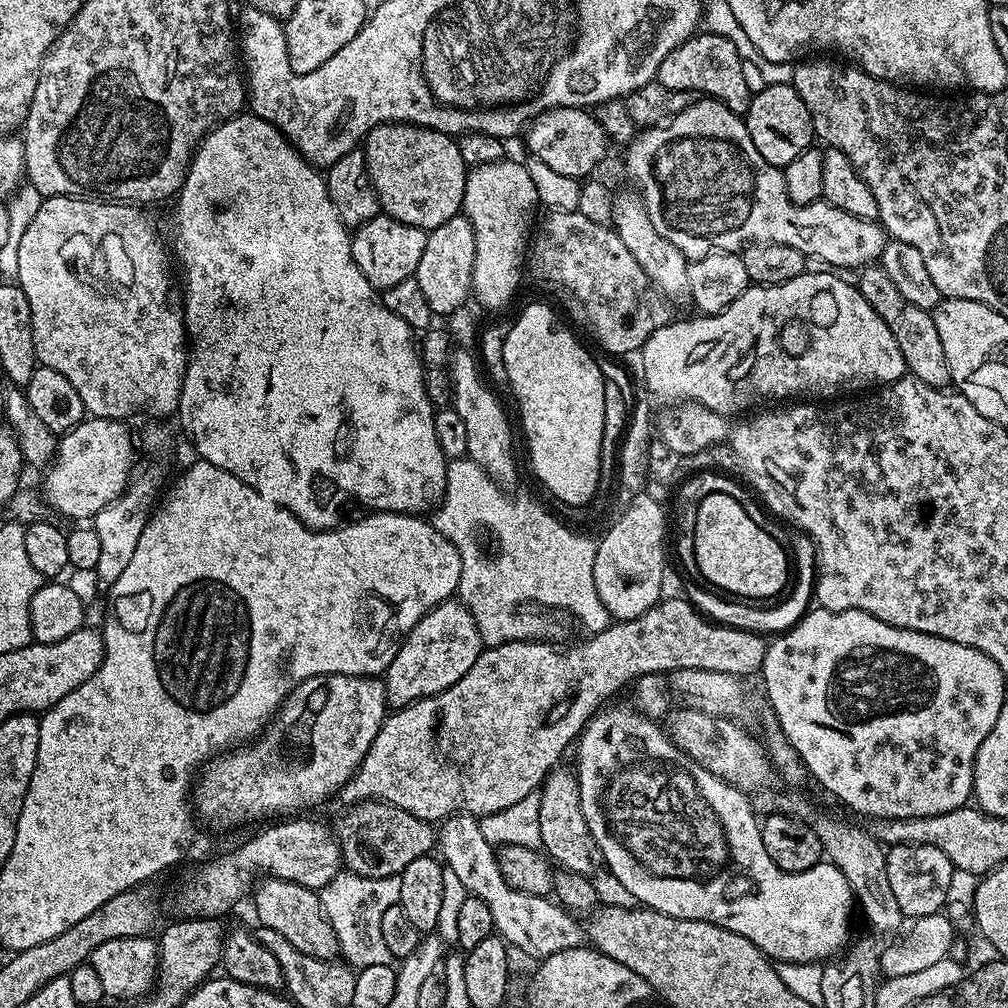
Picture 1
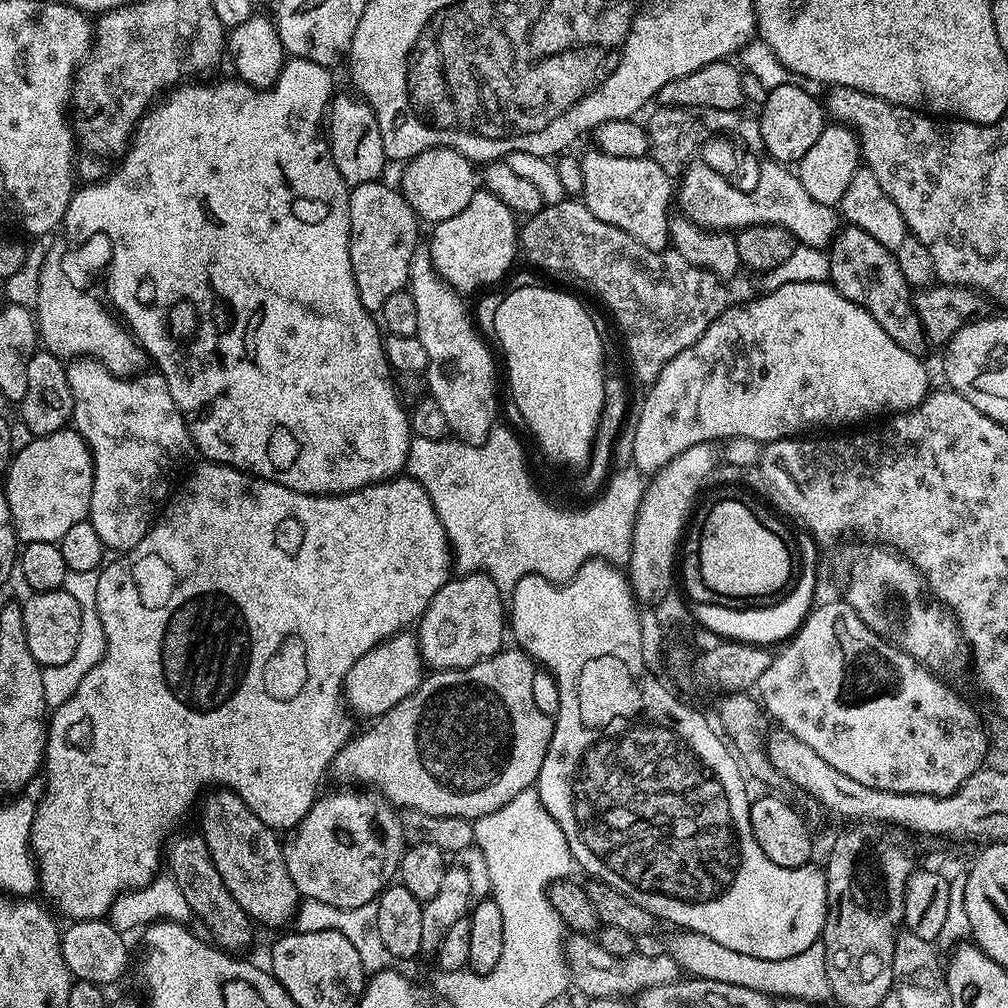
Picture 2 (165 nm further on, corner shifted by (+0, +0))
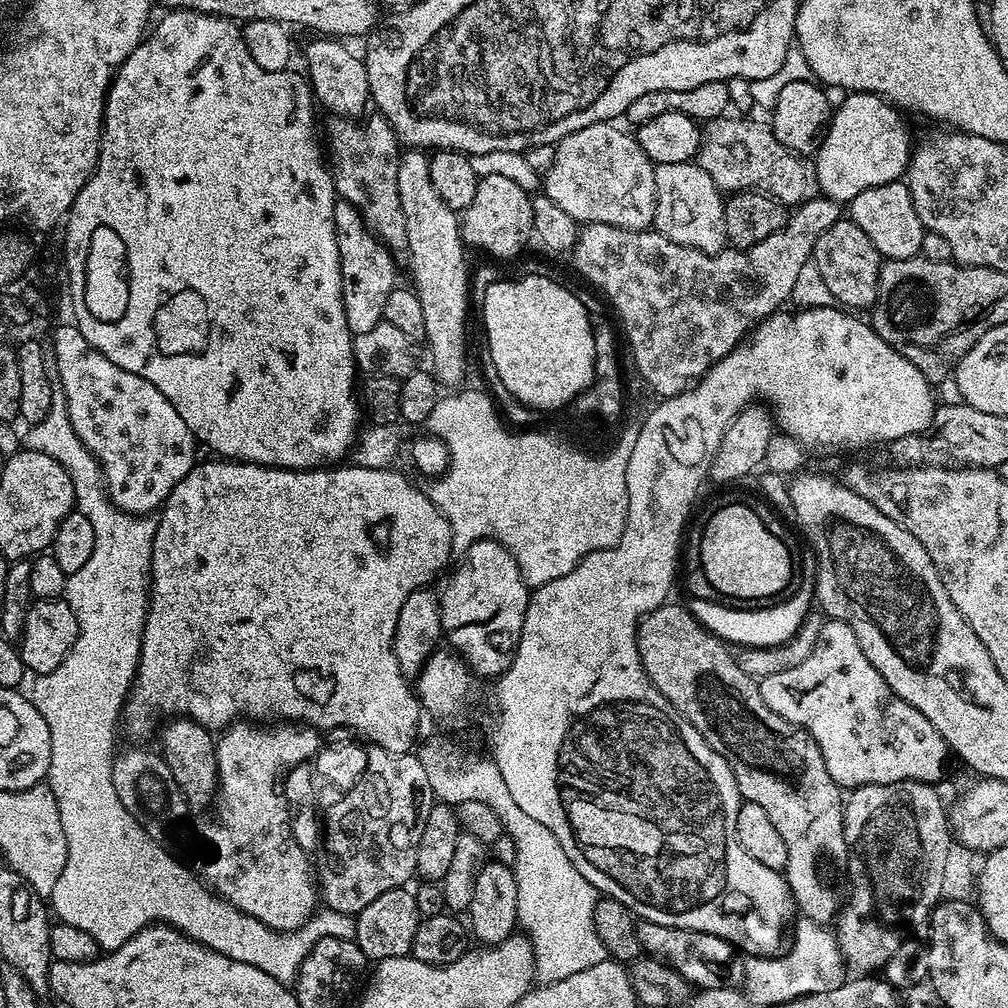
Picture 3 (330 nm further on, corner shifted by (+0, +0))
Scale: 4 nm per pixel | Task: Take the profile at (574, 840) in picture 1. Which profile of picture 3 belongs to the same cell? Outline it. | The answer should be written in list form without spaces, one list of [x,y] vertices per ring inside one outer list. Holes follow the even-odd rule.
[[[649,920],[637,923],[640,947],[649,957],[672,967],[697,989],[735,988],[744,983],[744,962],[737,949],[722,938],[689,928],[662,926]]]

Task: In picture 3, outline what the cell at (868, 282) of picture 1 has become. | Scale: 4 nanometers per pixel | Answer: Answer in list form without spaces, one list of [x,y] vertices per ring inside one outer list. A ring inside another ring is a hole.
[[[841,218],[820,235],[812,251],[811,263],[814,268],[816,264],[816,272],[825,290],[836,299],[833,301],[837,305],[848,310],[868,310],[876,303],[882,257],[874,242],[866,238],[862,226],[855,224],[851,218]]]

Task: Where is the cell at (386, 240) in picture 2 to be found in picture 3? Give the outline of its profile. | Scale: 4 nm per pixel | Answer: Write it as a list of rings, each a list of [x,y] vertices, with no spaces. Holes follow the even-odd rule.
[[[337,199],[334,206],[334,230],[338,238],[338,262],[342,270],[342,302],[346,322],[353,336],[366,334],[384,318],[386,297],[398,287],[396,260],[391,248],[378,239],[366,226],[362,214],[350,202]]]

